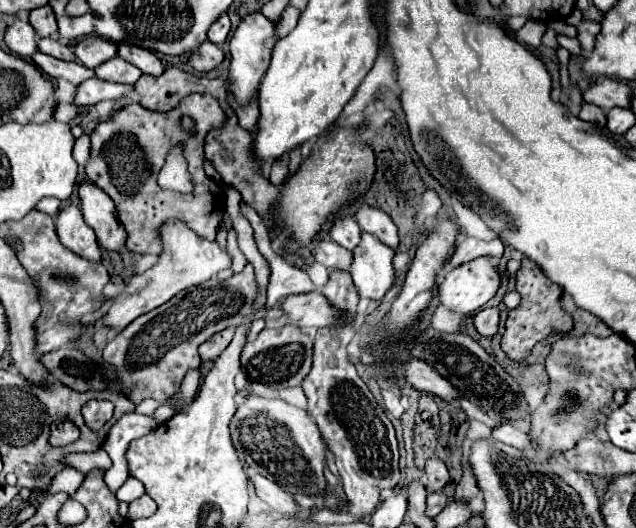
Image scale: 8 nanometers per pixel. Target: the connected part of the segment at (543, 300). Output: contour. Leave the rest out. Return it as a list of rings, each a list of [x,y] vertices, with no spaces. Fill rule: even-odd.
[[[526,256],[522,258],[520,270],[516,272],[516,292],[522,294],[522,304],[516,310],[510,310],[506,320],[506,330],[500,340],[500,348],[506,354],[506,358],[520,362],[530,356],[530,350],[534,348],[534,344],[538,344],[540,340],[548,338],[554,332],[566,334],[572,330],[574,324],[572,324],[572,316],[564,312],[560,306],[562,288],[552,280],[548,280],[544,272]]]

